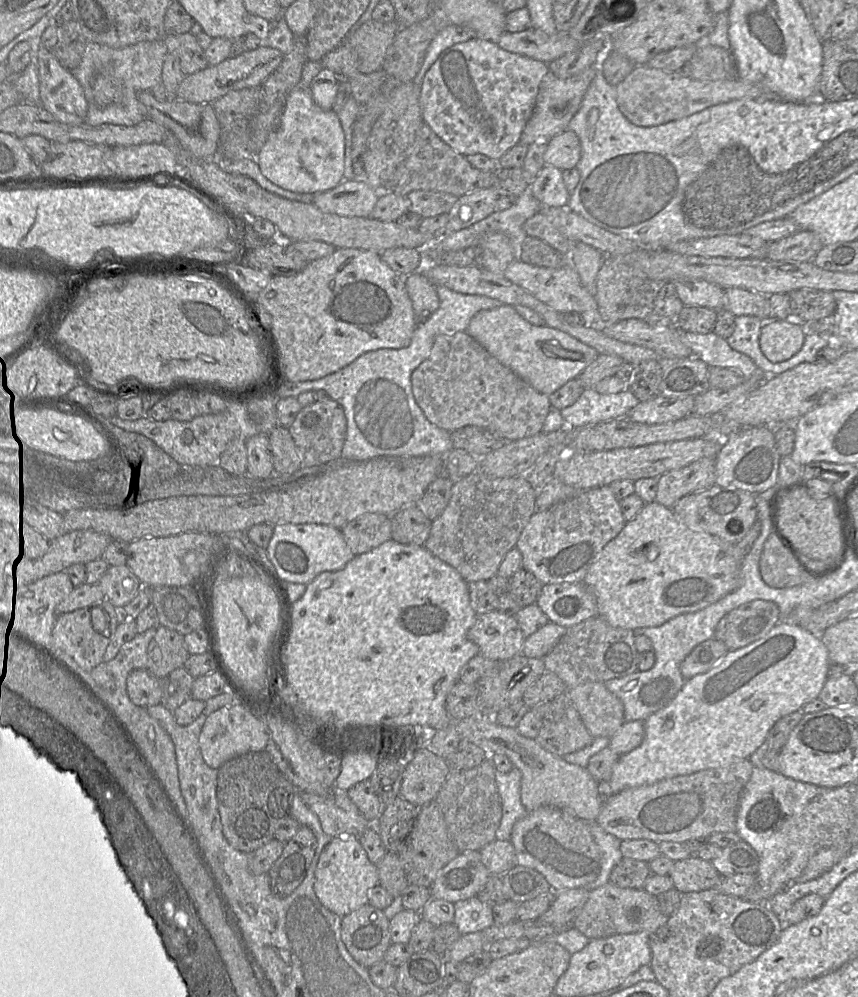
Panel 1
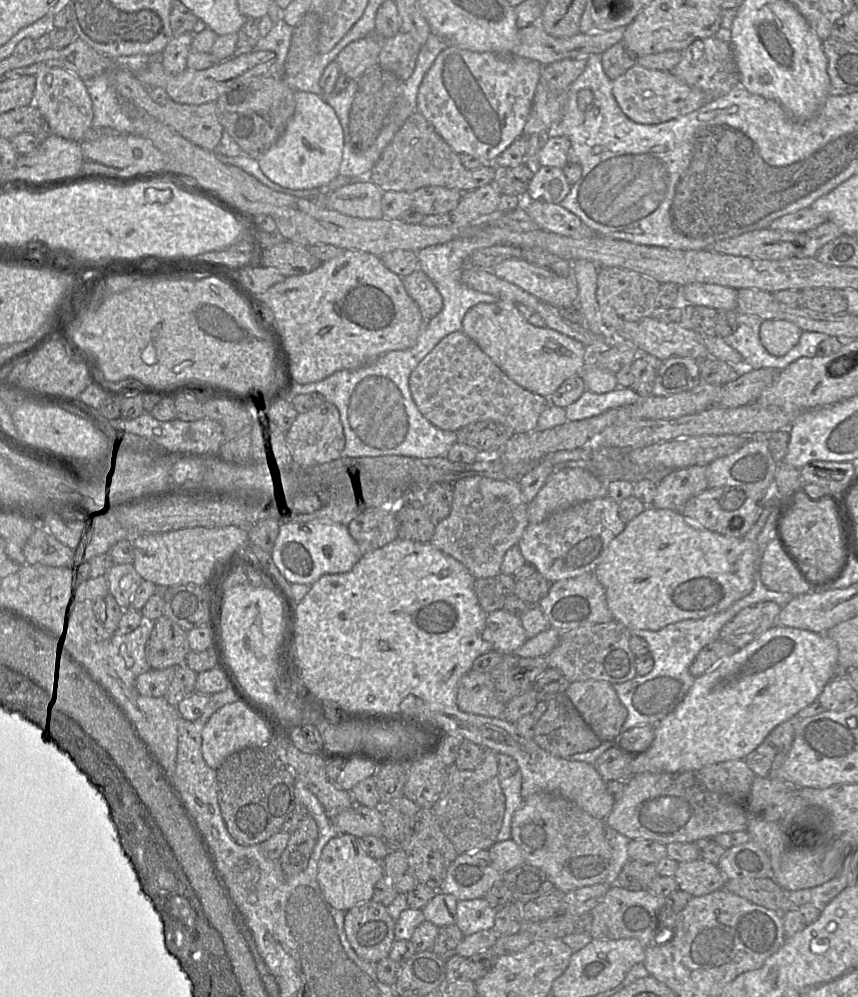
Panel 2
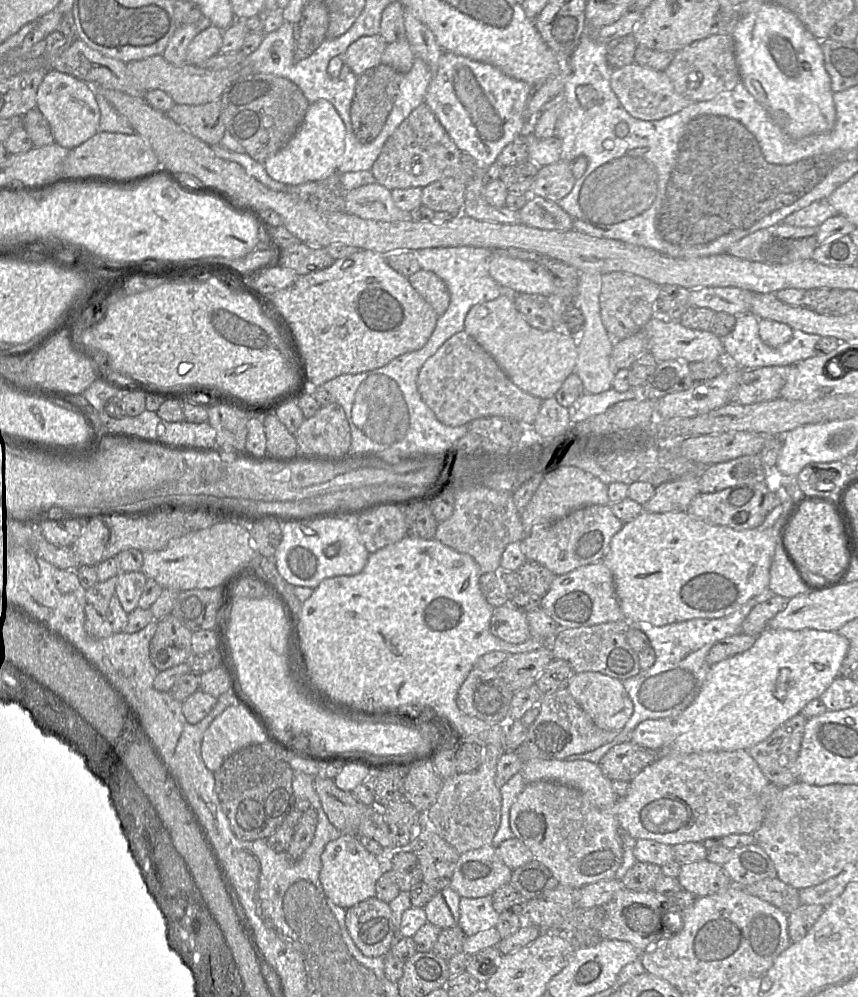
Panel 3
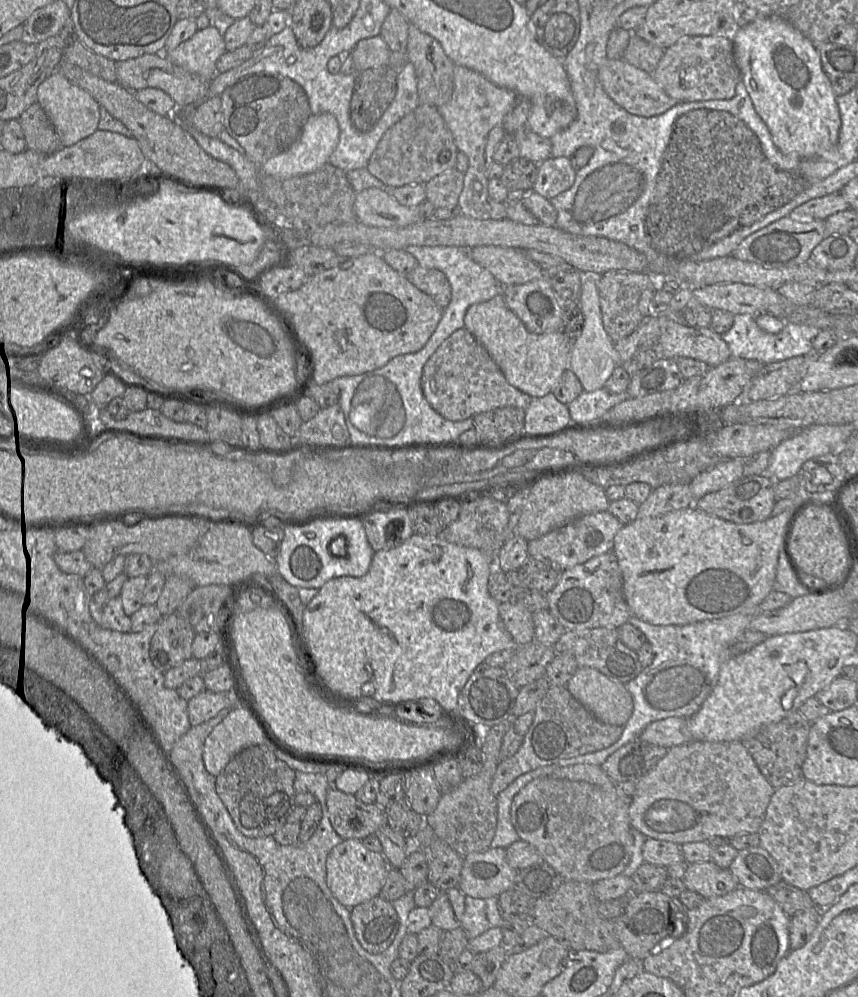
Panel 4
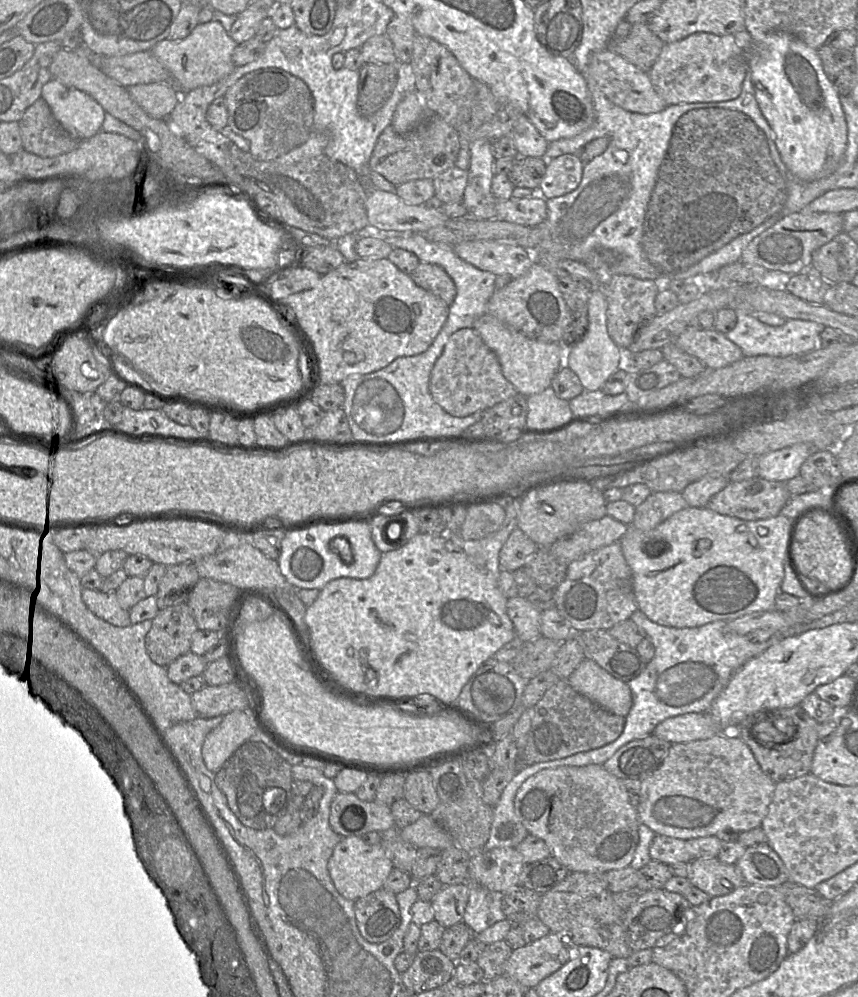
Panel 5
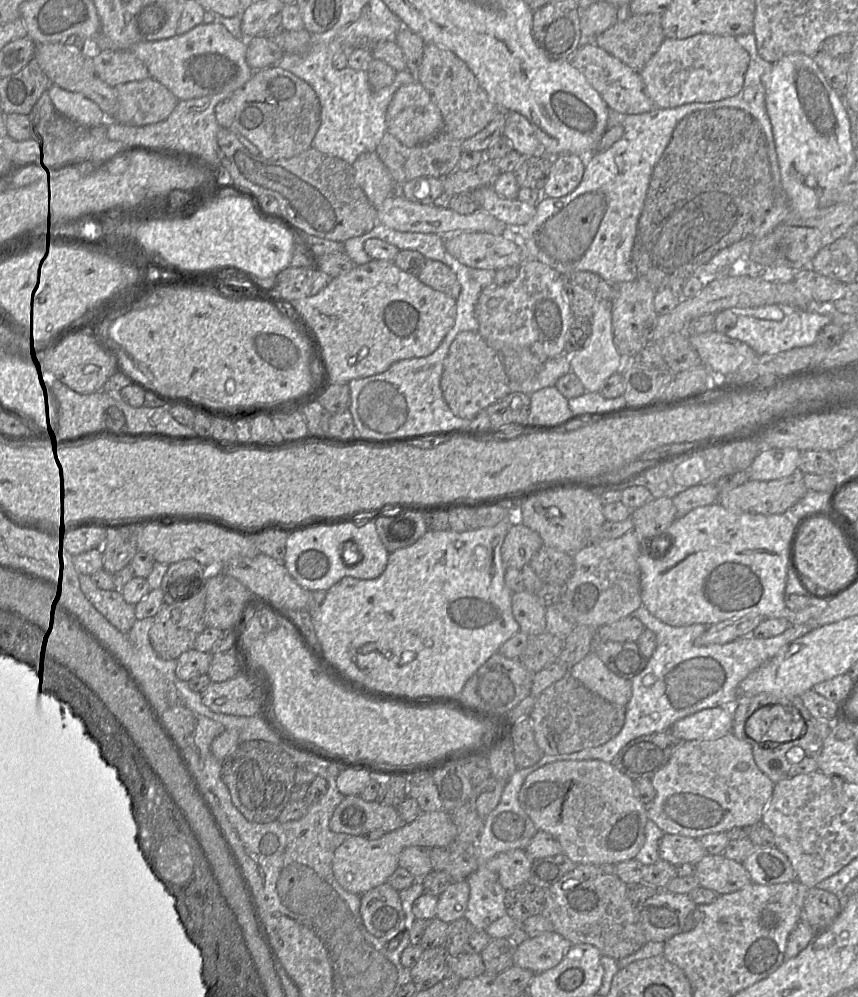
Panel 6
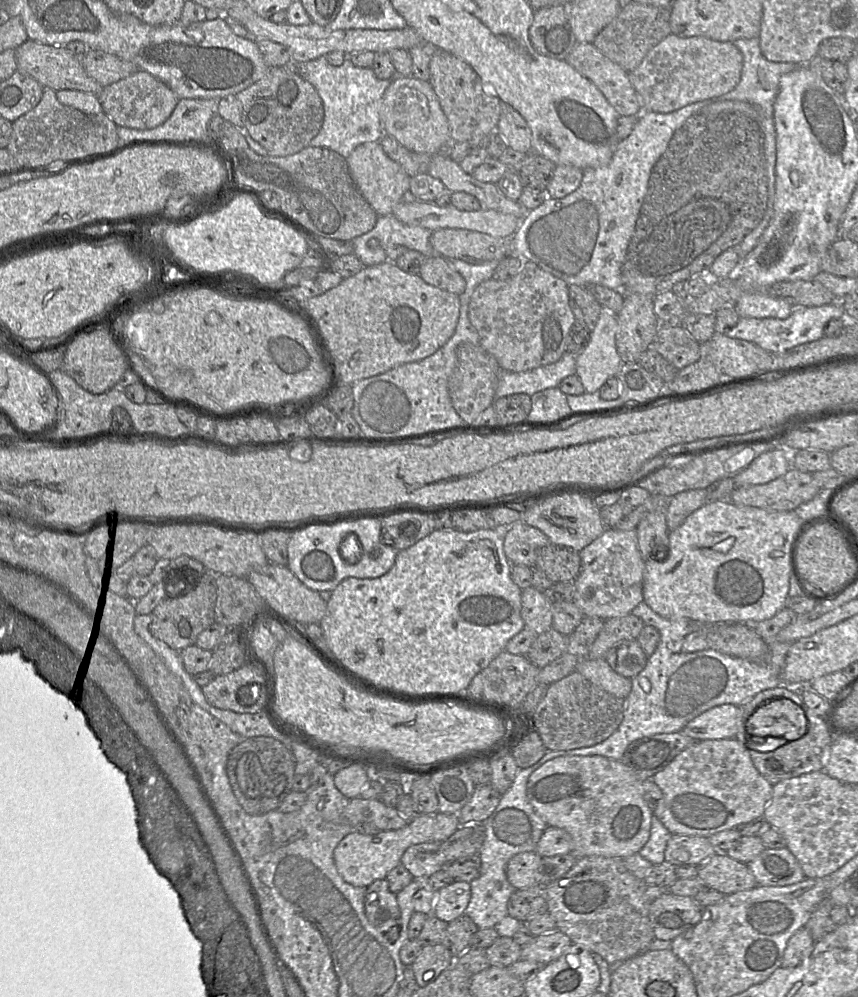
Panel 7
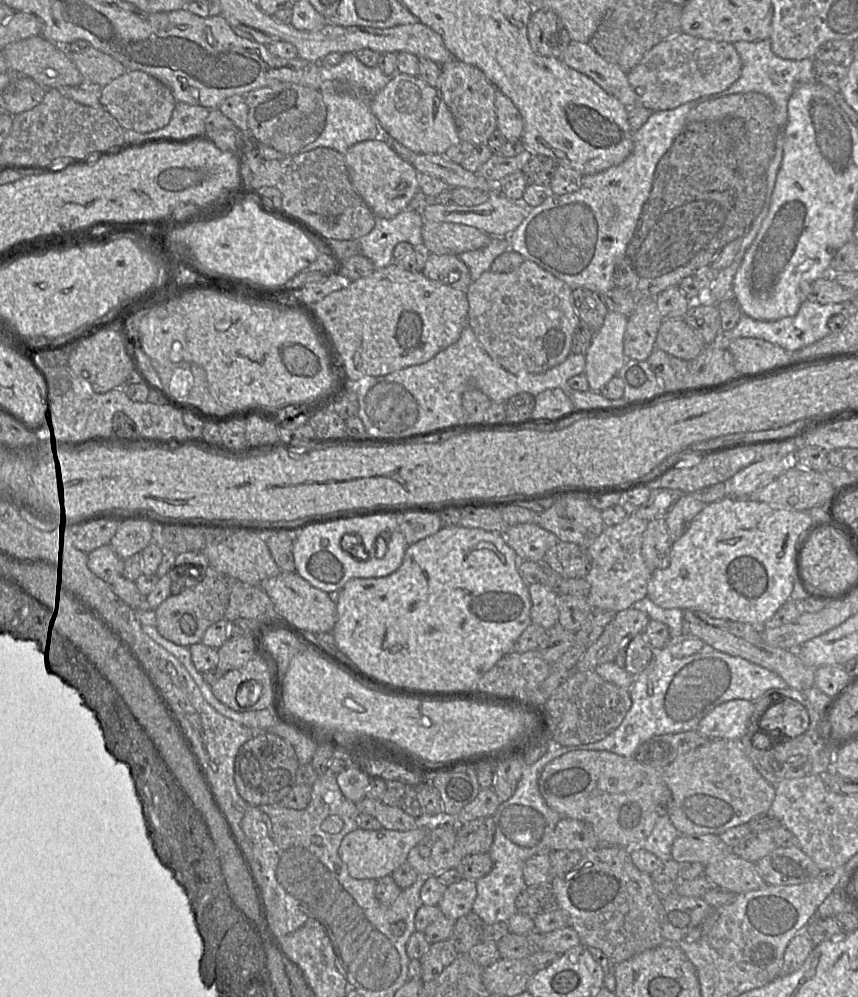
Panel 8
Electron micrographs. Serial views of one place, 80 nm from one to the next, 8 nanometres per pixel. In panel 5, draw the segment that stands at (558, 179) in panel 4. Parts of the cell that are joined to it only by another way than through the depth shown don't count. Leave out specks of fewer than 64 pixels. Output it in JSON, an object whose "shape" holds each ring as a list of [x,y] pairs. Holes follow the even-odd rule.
{"shape":[[[564,154],[547,161],[544,177],[537,189],[545,199],[562,196],[579,185],[585,162],[579,154]]]}

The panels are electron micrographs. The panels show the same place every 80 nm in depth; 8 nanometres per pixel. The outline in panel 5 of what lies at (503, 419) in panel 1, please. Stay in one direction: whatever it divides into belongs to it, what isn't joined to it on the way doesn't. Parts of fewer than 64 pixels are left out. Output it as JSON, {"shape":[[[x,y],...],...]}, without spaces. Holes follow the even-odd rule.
{"shape":[[[472,328],[460,329],[450,336],[431,371],[429,391],[433,400],[453,417],[484,411],[518,393],[504,377],[495,353]]]}

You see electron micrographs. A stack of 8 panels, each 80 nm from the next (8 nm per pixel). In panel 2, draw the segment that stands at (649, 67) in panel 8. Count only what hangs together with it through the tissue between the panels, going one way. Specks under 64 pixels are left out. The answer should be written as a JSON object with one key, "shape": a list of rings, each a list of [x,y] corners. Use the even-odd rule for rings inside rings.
{"shape":[[[715,36],[697,40],[681,51],[681,61],[672,73],[688,86],[698,89],[712,99],[729,93],[739,84],[739,73],[731,43]]]}

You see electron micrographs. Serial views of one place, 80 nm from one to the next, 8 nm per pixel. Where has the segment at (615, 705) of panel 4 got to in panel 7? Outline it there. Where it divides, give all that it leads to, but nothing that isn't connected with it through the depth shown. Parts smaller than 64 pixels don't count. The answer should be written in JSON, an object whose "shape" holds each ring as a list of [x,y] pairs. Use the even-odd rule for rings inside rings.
{"shape":[[[580,659],[576,670],[592,684],[607,693],[626,699],[632,689],[631,678],[616,673],[605,659]]]}

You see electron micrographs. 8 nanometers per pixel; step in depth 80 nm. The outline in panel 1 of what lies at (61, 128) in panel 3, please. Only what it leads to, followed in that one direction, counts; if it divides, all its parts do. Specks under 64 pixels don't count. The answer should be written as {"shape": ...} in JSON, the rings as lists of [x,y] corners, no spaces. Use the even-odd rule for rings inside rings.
{"shape":[[[42,45],[38,62],[40,105],[61,123],[83,124],[88,102],[78,80],[60,64],[52,50]]]}

